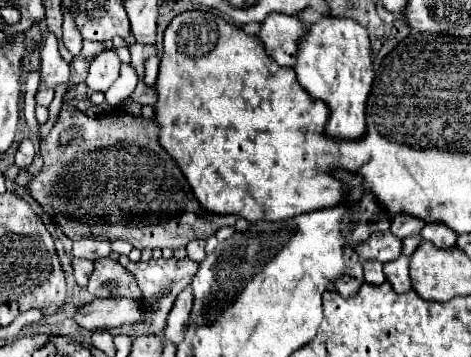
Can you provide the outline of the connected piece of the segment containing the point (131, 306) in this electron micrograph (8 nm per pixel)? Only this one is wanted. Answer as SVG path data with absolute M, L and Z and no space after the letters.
M94 299L92 303L78 307L74 321L88 329L112 329L122 325L134 325L142 317L142 305L130 299Z

